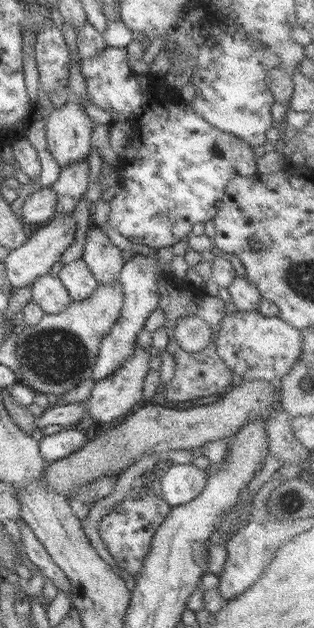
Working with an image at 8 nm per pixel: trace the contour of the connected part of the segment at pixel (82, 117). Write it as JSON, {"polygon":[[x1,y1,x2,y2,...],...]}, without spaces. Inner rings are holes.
{"polygon":[[77,101,54,107,45,120,46,144,58,166,80,162,91,151,90,133,94,122]]}

